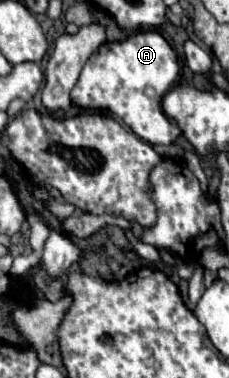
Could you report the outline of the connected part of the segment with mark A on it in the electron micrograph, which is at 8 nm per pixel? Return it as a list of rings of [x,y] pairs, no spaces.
[[[138,31],[126,41],[104,43],[82,67],[72,89],[72,103],[82,109],[106,109],[120,117],[142,141],[170,145],[180,137],[178,125],[162,111],[162,97],[176,83],[178,57],[158,31]]]

